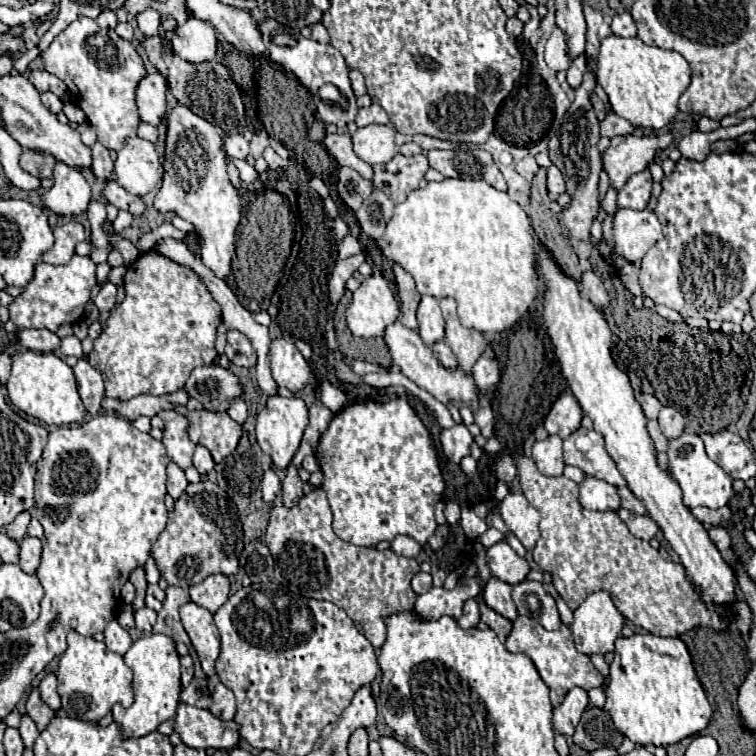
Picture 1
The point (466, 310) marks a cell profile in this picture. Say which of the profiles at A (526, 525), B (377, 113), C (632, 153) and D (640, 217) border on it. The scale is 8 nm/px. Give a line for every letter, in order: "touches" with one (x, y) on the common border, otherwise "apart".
A: apart
B: apart
C: apart
D: apart

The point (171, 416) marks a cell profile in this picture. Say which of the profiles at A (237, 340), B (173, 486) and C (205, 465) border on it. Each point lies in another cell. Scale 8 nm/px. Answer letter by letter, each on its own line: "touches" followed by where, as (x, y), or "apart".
A: apart
B: touches (177, 465)
C: touches (193, 454)

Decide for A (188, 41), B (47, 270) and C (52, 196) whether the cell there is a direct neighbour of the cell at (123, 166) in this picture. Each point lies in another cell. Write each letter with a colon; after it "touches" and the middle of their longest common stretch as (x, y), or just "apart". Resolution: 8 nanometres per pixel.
A: apart
B: apart
C: apart

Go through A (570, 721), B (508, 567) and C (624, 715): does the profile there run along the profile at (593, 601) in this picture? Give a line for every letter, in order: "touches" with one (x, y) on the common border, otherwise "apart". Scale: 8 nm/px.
A: apart
B: apart
C: touches (614, 643)

